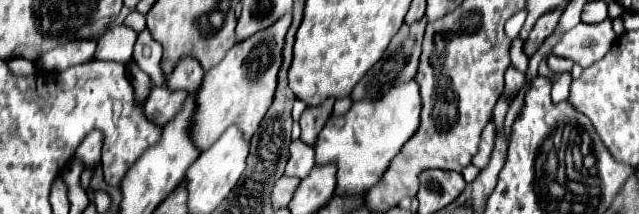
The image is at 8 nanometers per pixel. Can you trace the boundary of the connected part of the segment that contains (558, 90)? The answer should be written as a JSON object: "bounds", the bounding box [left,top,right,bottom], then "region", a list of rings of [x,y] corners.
{"bounds":[552,74,570,104],"region":[[[562,74],[560,80],[552,86],[552,102],[558,104],[558,102],[564,102],[568,98],[568,88],[570,88],[570,74]]]}

